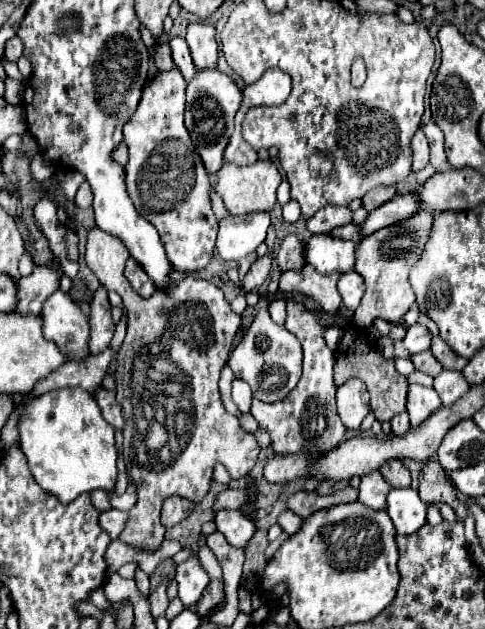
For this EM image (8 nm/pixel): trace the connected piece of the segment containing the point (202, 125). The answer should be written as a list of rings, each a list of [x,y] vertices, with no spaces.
[[[219,69],[197,71],[195,79],[187,85],[187,107],[185,107],[185,127],[195,143],[203,165],[209,175],[215,175],[223,165],[223,151],[229,143],[233,131],[235,113],[241,107],[241,89],[233,83],[233,79]]]

